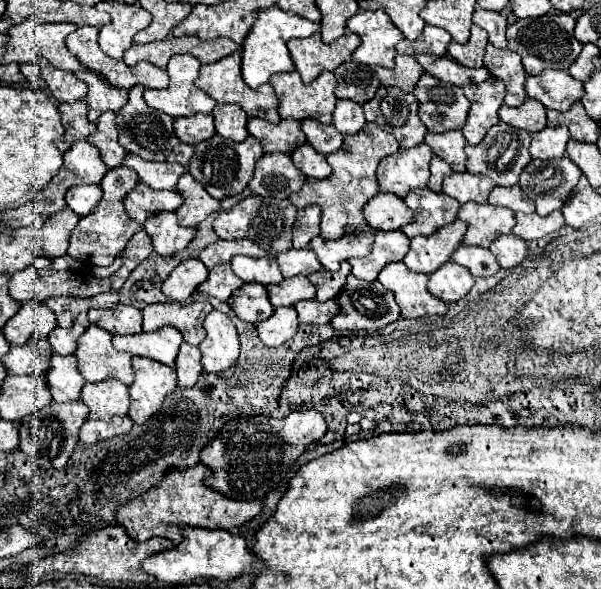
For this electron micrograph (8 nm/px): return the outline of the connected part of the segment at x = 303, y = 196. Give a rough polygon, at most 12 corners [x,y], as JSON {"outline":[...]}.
{"outline":[[366,122],[326,156],[332,174],[290,194],[322,208],[320,236],[366,232],[378,162],[396,138]]}

